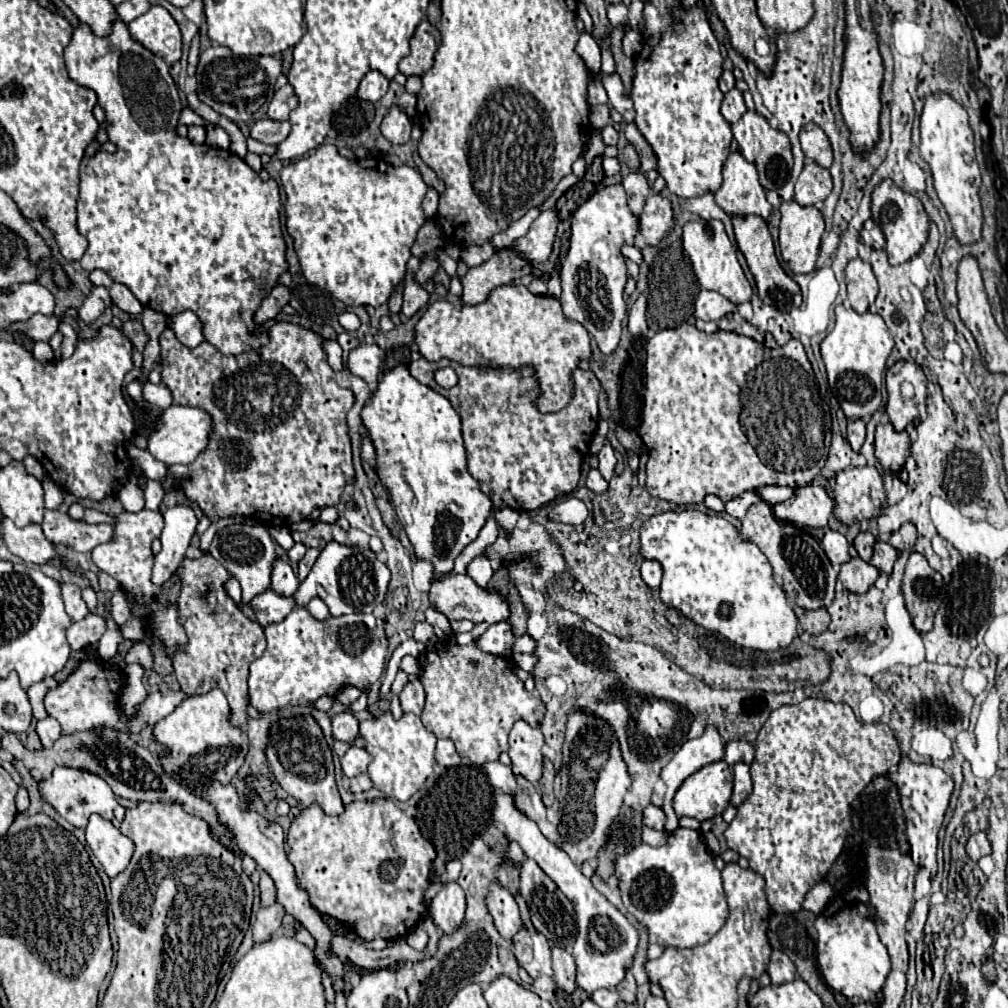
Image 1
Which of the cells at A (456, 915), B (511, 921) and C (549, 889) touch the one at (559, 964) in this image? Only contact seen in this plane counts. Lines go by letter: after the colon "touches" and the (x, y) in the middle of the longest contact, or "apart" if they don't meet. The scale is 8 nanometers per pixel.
A: apart
B: apart
C: touches (562, 948)

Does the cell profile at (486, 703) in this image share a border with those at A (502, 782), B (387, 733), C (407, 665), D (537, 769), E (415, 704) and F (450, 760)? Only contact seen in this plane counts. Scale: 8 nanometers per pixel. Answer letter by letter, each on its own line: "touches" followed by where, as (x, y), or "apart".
A: touches (490, 761)
B: touches (426, 728)
C: touches (421, 666)
D: touches (513, 725)
E: touches (424, 694)
F: touches (455, 747)

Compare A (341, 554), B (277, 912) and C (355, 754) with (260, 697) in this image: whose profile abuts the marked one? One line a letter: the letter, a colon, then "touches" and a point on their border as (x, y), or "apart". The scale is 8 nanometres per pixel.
A: touches (351, 613)
B: apart
C: apart

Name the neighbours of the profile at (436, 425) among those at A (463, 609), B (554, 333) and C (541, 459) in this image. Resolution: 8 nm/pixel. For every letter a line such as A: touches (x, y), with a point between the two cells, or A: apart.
A: touches (442, 578)
B: apart
C: touches (460, 431)

